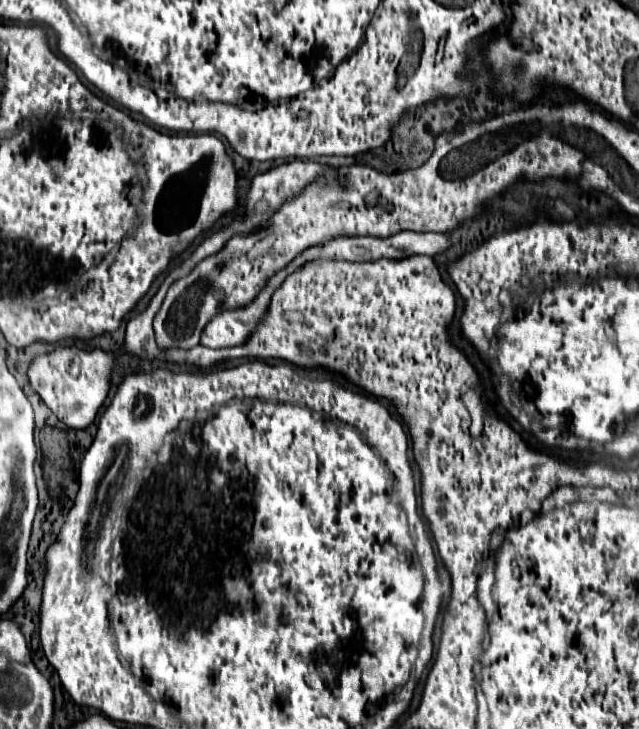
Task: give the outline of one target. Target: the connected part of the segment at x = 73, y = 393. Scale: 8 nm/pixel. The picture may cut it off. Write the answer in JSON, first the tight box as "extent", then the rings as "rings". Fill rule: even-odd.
{"extent":[28,345,114,429],"rings":[[[56,345],[50,353],[36,355],[28,367],[28,379],[32,389],[54,411],[54,415],[72,429],[86,429],[100,405],[104,403],[110,387],[110,371],[114,357],[102,349],[82,349],[78,345]],[[78,359],[76,369],[72,363]]]}

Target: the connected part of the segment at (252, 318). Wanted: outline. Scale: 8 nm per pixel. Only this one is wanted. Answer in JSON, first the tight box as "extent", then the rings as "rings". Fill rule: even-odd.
{"extent":[200,287,272,347],"rings":[[[264,287],[250,305],[218,311],[204,327],[200,343],[208,347],[230,347],[234,343],[244,343],[252,327],[256,327],[256,319],[264,315],[264,307],[268,307],[270,297],[272,297],[272,291]],[[258,299],[264,299],[264,301],[258,301]]]}

